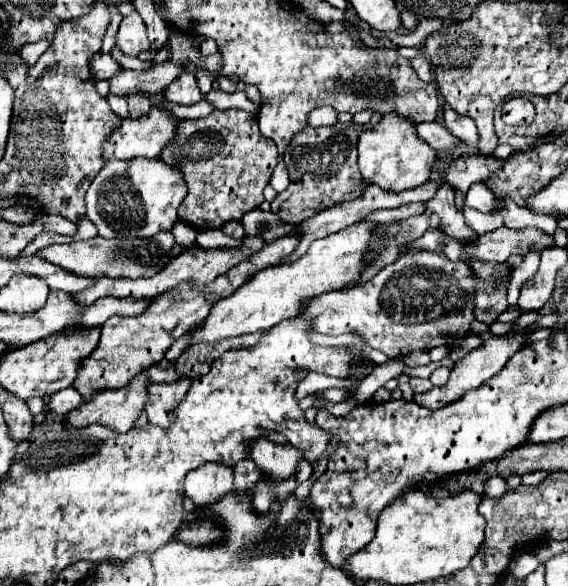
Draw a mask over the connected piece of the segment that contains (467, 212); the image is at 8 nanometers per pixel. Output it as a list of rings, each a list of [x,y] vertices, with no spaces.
[[[466,205],[463,210],[466,224],[477,234],[483,234],[504,226],[503,214],[501,215],[499,210],[494,210],[491,213],[493,214],[484,214]]]

